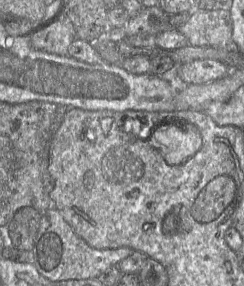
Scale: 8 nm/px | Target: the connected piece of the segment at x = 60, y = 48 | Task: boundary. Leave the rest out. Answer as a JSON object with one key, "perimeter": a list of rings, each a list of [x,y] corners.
{"perimeter":[[[64,17],[30,37],[34,49],[57,55],[68,55],[69,46],[77,38],[73,24]]]}

